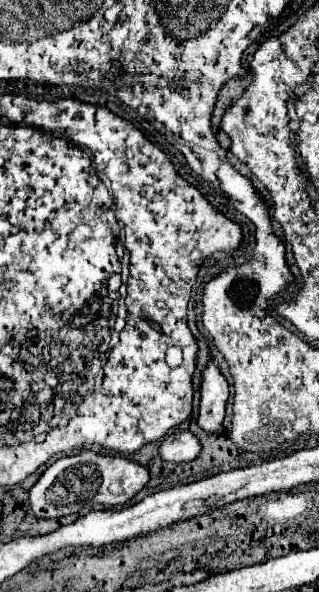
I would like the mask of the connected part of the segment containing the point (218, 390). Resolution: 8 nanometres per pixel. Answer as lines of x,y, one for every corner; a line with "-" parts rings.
212,359
206,363
200,381
200,413
198,425
208,433
218,433
222,429
224,409
228,401
228,381
220,373
218,363

